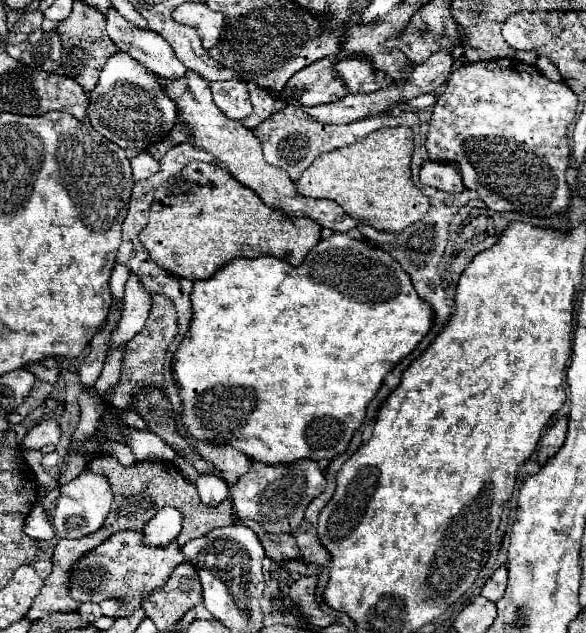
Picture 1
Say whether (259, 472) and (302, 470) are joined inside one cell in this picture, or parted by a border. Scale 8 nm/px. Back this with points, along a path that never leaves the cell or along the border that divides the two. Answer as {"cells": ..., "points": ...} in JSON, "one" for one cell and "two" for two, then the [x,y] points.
{"cells":"one","points":[[280,470]]}

